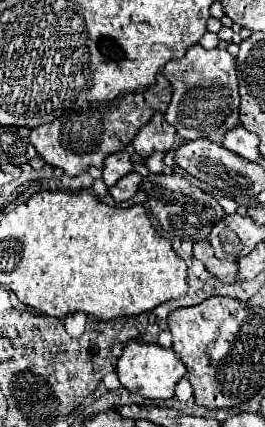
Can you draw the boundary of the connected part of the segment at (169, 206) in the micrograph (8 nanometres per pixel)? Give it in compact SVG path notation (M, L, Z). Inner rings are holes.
M178 173L150 175L142 181L140 189L146 193L146 201L150 205L150 211L158 219L162 229L168 231L170 235L178 237L180 241L196 243L196 241L208 239L214 223L218 223L218 219L224 217L222 207L218 205L218 201L210 193L204 193L200 187L192 185L186 177L182 177Z

